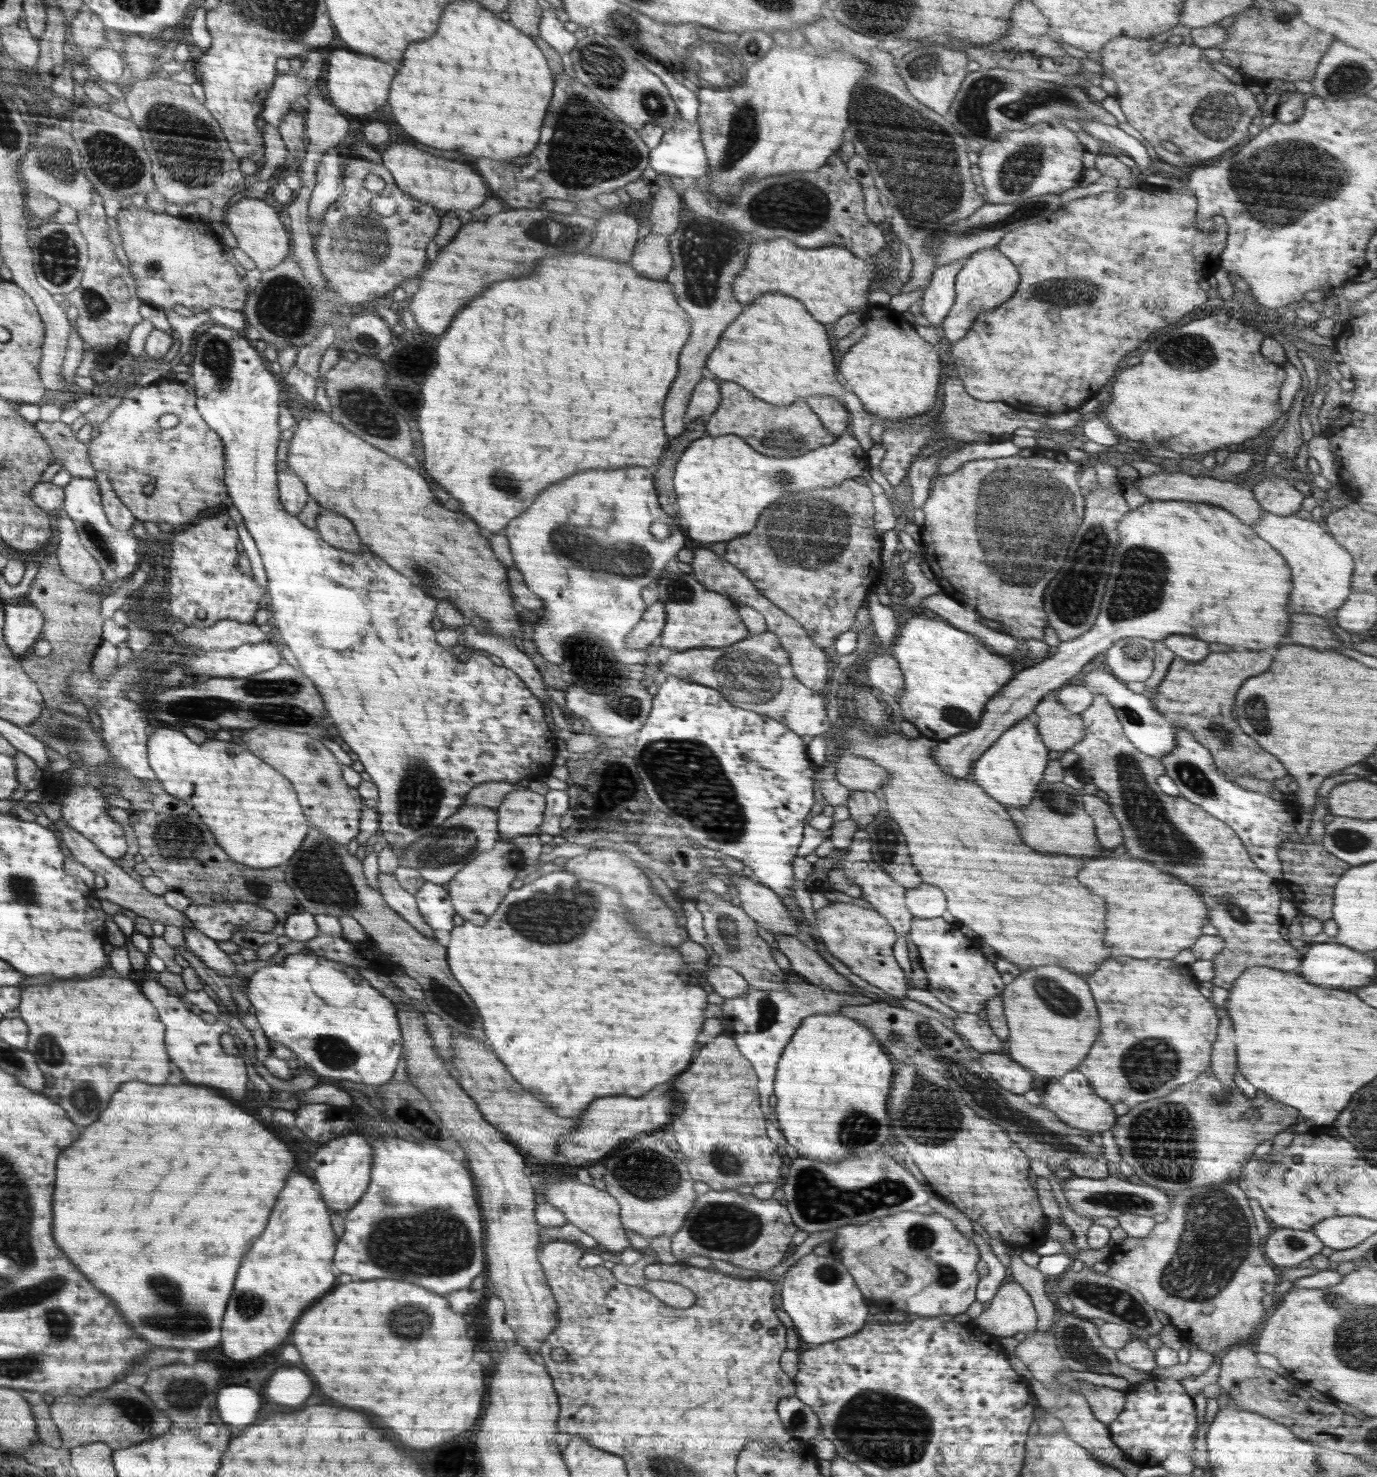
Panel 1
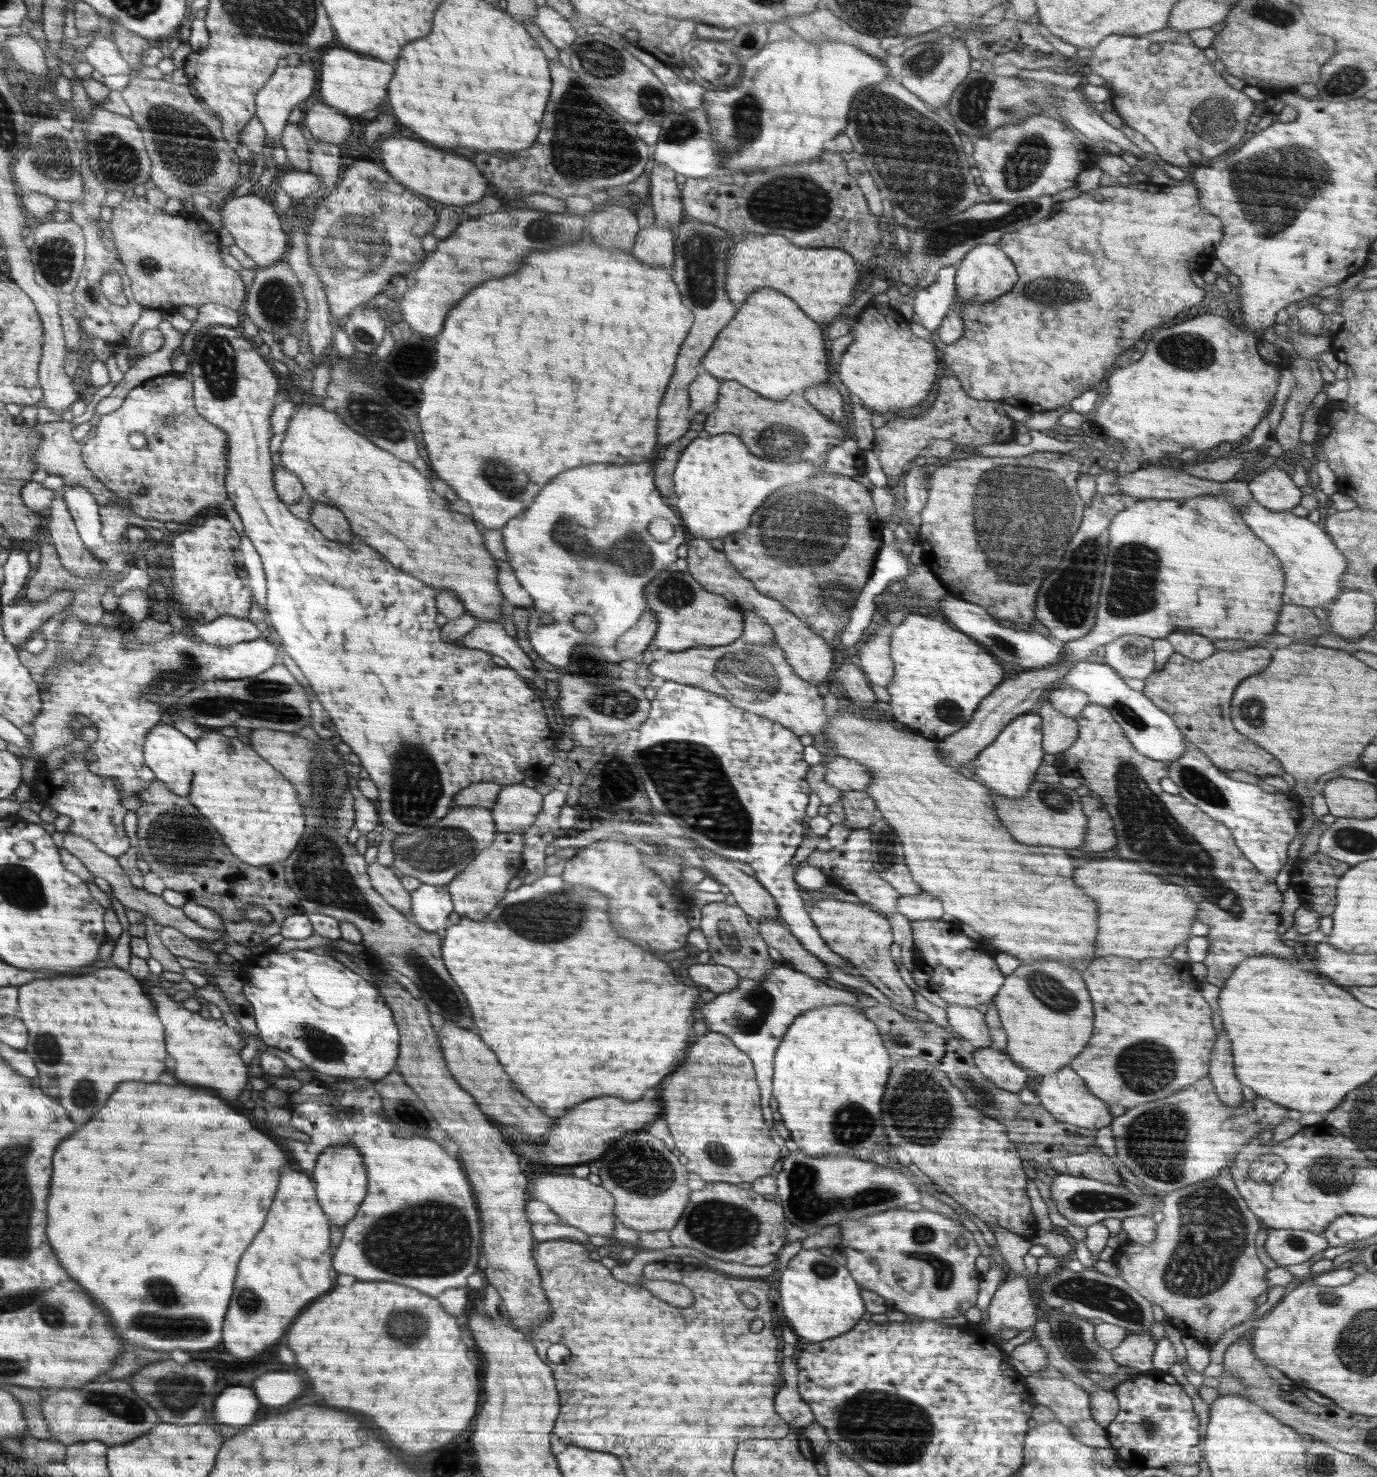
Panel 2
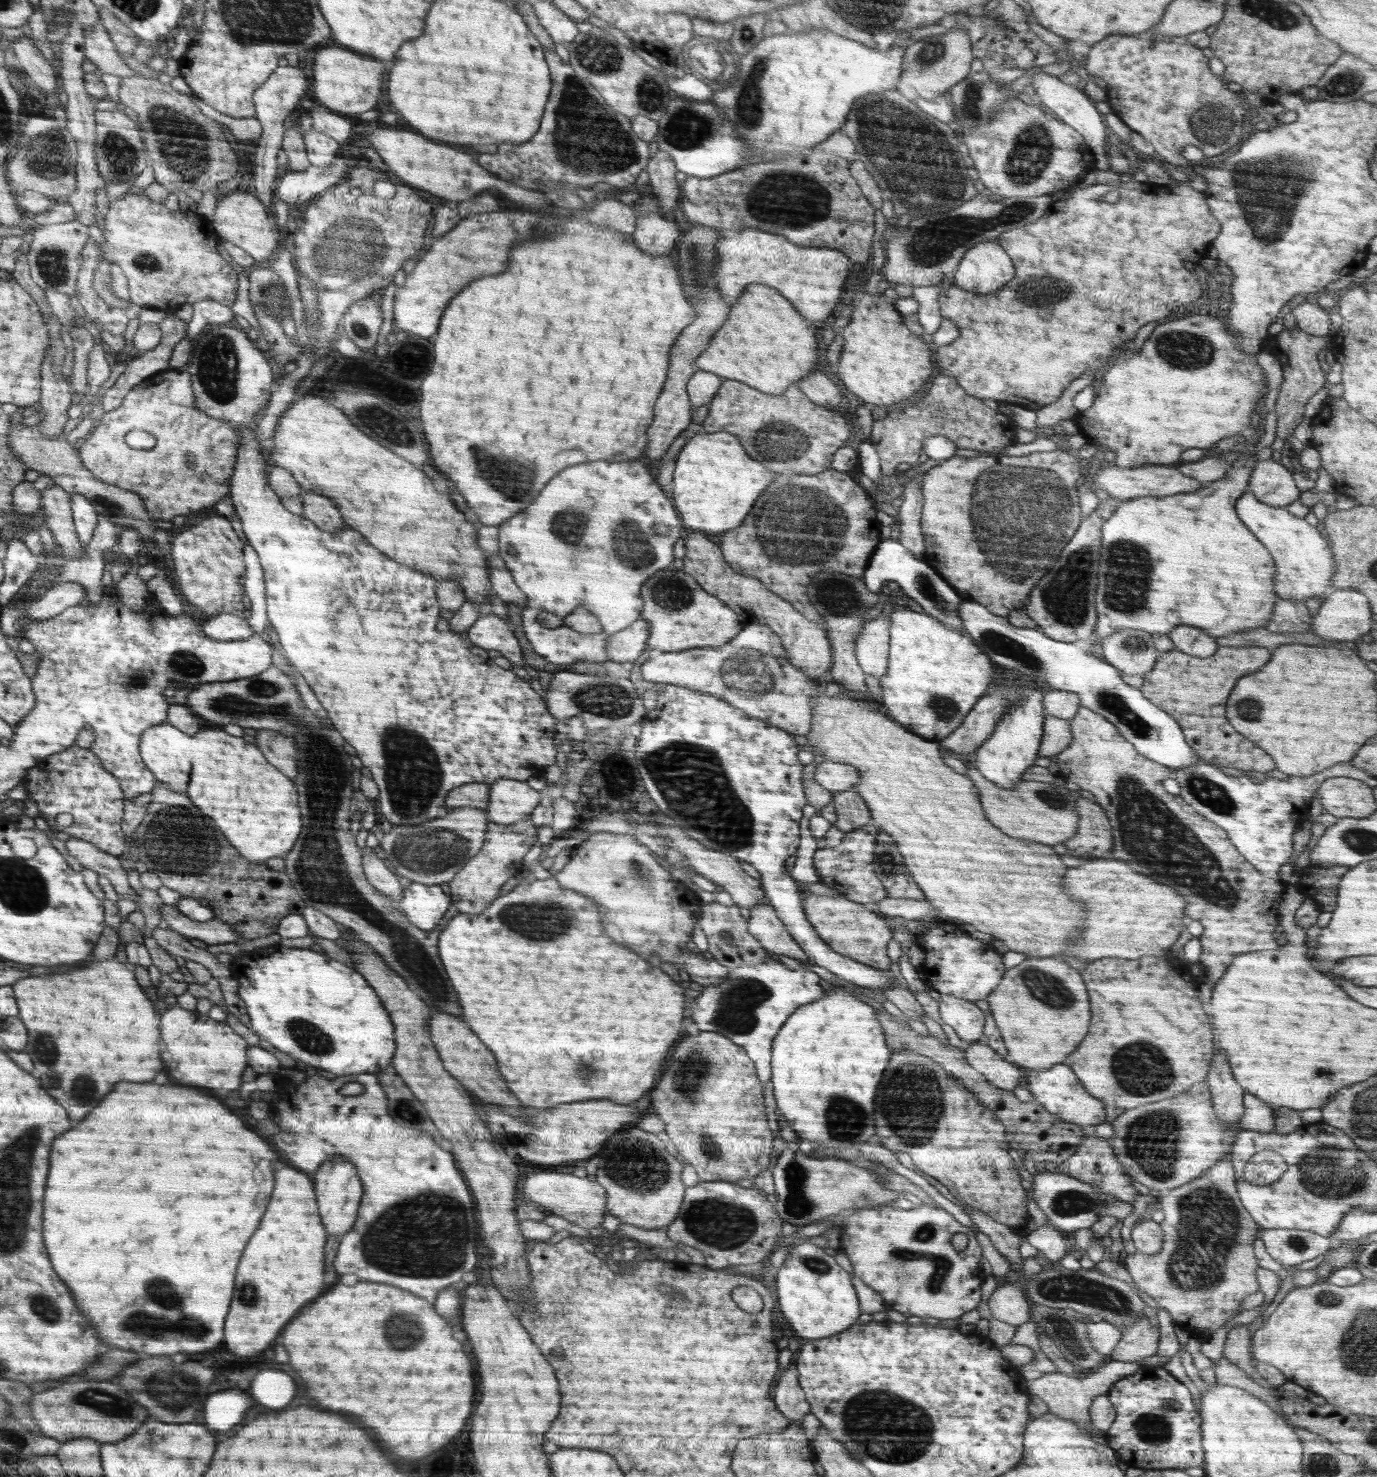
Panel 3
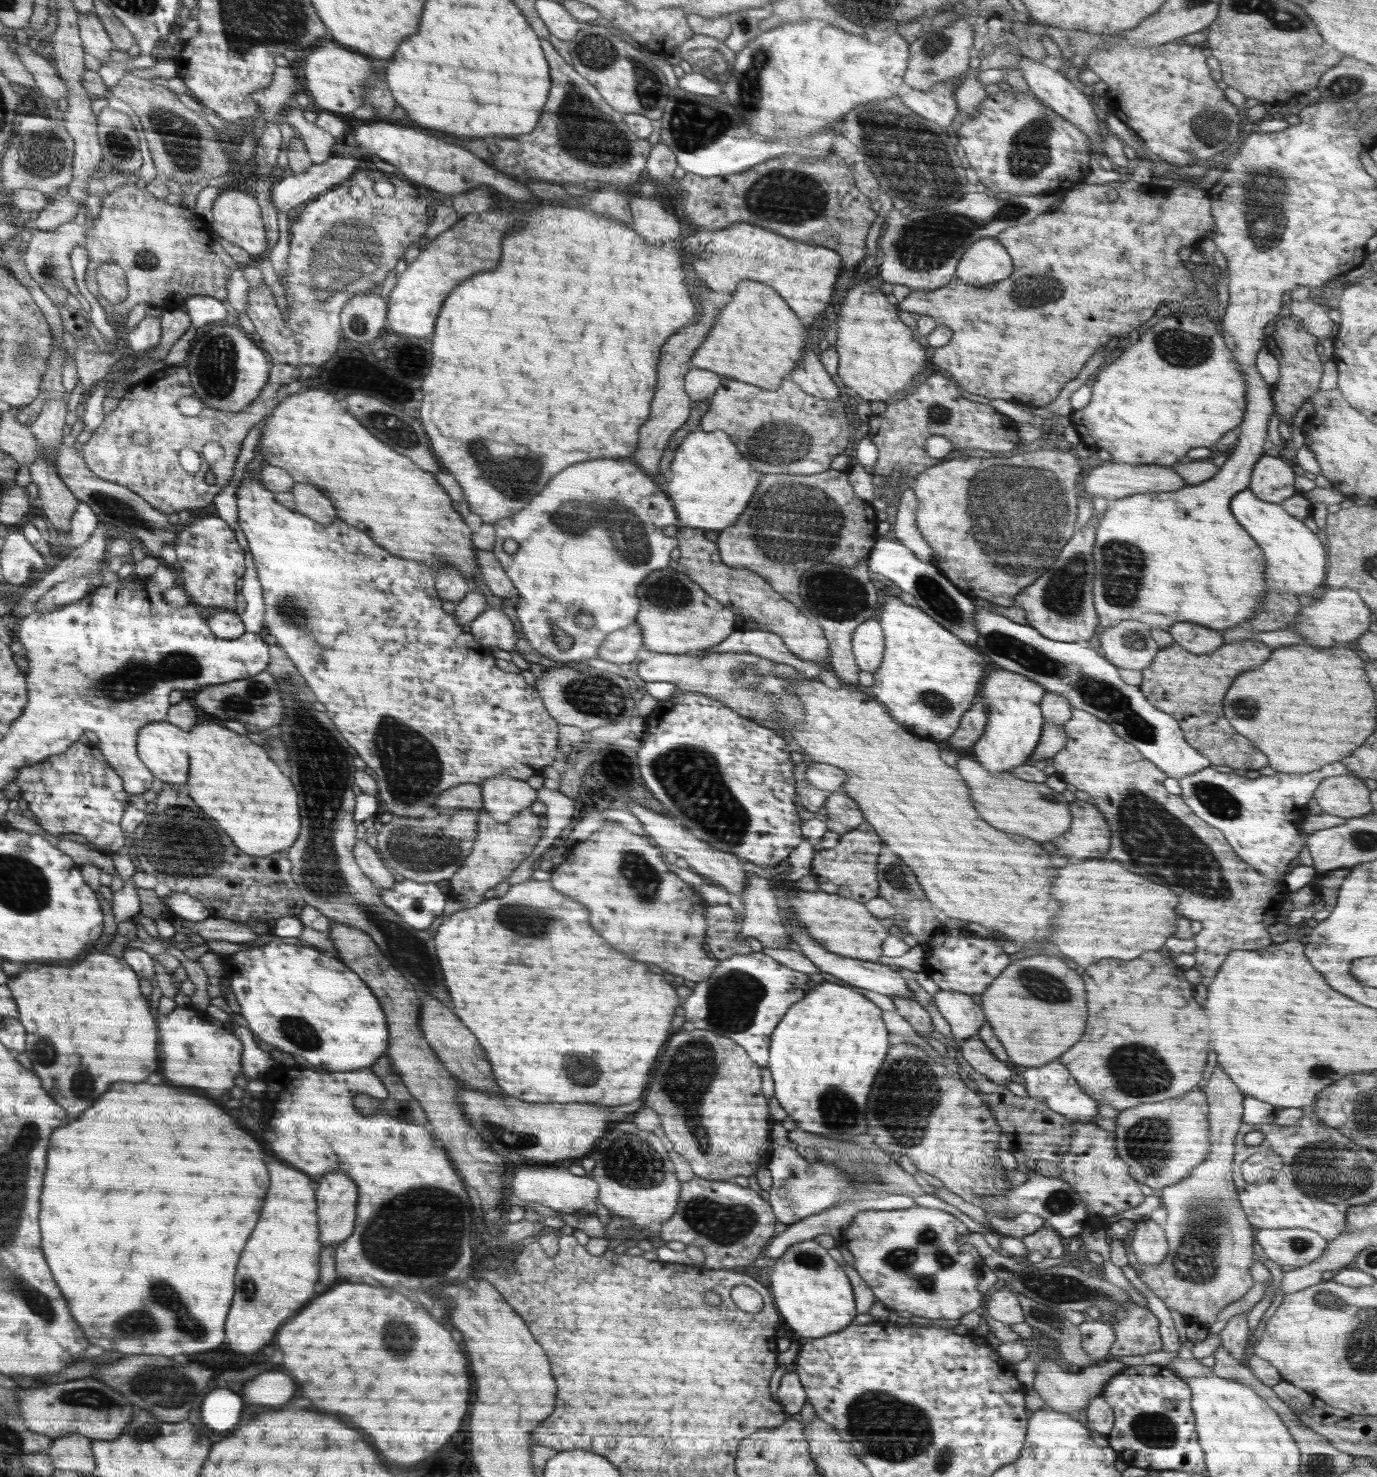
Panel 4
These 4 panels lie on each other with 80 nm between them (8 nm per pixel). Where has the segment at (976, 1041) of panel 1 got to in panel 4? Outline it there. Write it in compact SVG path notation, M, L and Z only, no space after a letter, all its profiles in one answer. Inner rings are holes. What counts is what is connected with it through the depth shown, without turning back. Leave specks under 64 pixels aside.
M940 989L934 996L940 1014L951 1026L956 1043L971 1038L986 1021L983 1008L959 990Z

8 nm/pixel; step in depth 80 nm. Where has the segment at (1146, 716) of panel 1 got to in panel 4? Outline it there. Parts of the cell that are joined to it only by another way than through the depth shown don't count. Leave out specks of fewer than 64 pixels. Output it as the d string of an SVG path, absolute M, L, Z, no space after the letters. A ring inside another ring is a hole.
M977 606L973 612L973 624L975 624L978 633L975 647L990 662L1028 677L1043 686L1048 693L1056 693L1068 698L1073 708L1093 714L1096 718L1109 723L1112 730L1115 730L1115 733L1123 741L1134 745L1144 758L1153 762L1154 766L1168 778L1180 780L1180 778L1186 778L1190 774L1196 774L1196 772L1211 766L1208 758L1185 741L1185 736L1176 719L1171 714L1152 706L1142 694L1139 686L1128 685L1122 681L1118 674L1118 667L1104 658L1099 651L1091 649L1090 646L1082 647L1077 642L1053 641L1051 638L1042 636L1028 624L1013 622L1007 617Z

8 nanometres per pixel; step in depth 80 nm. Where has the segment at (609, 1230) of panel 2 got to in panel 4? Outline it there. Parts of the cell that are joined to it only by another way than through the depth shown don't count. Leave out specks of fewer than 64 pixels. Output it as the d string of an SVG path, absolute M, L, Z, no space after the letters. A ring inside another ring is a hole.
M517 1168L511 1176L512 1194L526 1202L538 1202L556 1212L570 1214L575 1210L596 1213L600 1186L592 1177L578 1176L566 1168Z

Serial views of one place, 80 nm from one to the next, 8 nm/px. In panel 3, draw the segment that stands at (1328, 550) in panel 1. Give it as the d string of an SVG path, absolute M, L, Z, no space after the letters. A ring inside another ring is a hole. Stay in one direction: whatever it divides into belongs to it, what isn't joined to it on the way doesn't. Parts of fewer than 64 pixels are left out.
M1244 493L1235 504L1239 519L1268 549L1275 562L1275 590L1277 598L1307 601L1309 598L1327 596L1332 592L1332 575L1336 561L1330 542L1304 518L1290 514L1285 508L1276 508L1260 502L1252 493Z

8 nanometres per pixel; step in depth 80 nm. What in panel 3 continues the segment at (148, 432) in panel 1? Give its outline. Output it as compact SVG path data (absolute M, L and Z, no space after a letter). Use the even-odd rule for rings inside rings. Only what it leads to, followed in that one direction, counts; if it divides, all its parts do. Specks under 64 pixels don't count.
M168 369L149 375L140 384L132 387L118 408L102 415L90 435L78 444L83 465L96 478L124 490L135 491L141 495L150 515L160 520L171 520L175 516L186 516L206 506L214 506L222 501L231 488L230 480L234 476L238 450L243 436L232 427L231 422L211 418L195 407L191 376L185 371ZM141 429L150 432L156 438L156 445L150 450L134 450L124 442L126 432ZM193 454L193 466L187 464L186 455Z

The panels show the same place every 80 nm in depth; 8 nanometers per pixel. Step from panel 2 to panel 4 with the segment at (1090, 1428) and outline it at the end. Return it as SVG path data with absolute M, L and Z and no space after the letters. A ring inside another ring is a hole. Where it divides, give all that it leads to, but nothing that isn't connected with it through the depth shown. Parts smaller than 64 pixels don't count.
M1112 1359L1106 1361L1104 1366L1094 1364L1090 1367L1083 1368L1079 1373L1069 1373L1068 1371L1062 1371L1054 1361L1044 1360L1040 1363L1038 1371L1036 1372L1034 1390L1036 1390L1042 1400L1044 1400L1046 1407L1050 1407L1052 1410L1057 1410L1058 1412L1065 1412L1072 1418L1078 1419L1079 1414L1087 1408L1087 1404L1089 1404L1092 1399L1102 1395L1102 1390L1106 1387L1108 1380L1116 1373L1122 1372L1126 1367L1127 1365L1121 1361Z

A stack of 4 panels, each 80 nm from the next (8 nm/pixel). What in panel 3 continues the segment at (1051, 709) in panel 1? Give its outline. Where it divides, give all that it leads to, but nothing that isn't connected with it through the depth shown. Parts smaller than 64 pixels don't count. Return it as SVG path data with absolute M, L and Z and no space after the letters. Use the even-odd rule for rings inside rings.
M1045 715L1043 737L1039 746L1039 756L1054 756L1062 752L1072 740L1071 719L1061 719Z

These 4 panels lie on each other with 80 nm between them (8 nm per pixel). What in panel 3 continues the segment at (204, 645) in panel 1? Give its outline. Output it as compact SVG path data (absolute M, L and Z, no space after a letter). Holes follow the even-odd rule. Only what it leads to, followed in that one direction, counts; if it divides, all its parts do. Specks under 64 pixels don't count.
M222 613L206 620L203 626L204 630L208 630L206 635L208 638L216 640L244 640L250 638L252 629L248 621L241 615L232 613Z

